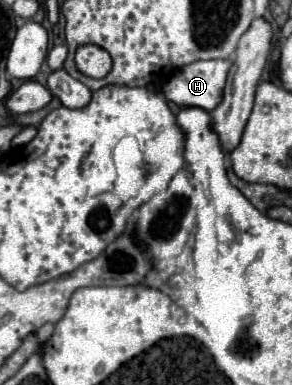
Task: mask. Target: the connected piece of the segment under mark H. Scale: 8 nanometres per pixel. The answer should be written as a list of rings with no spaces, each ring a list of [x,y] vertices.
[[[195,61],[181,67],[165,85],[163,95],[177,107],[213,111],[223,99],[223,87],[231,61]]]

